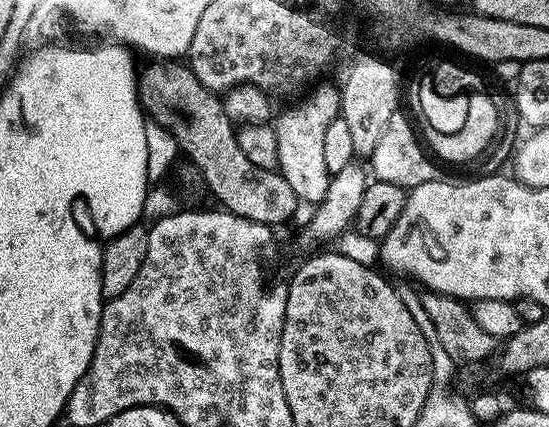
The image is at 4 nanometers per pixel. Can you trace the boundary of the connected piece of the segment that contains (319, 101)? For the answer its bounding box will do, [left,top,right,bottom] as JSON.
[273,87,340,206]

